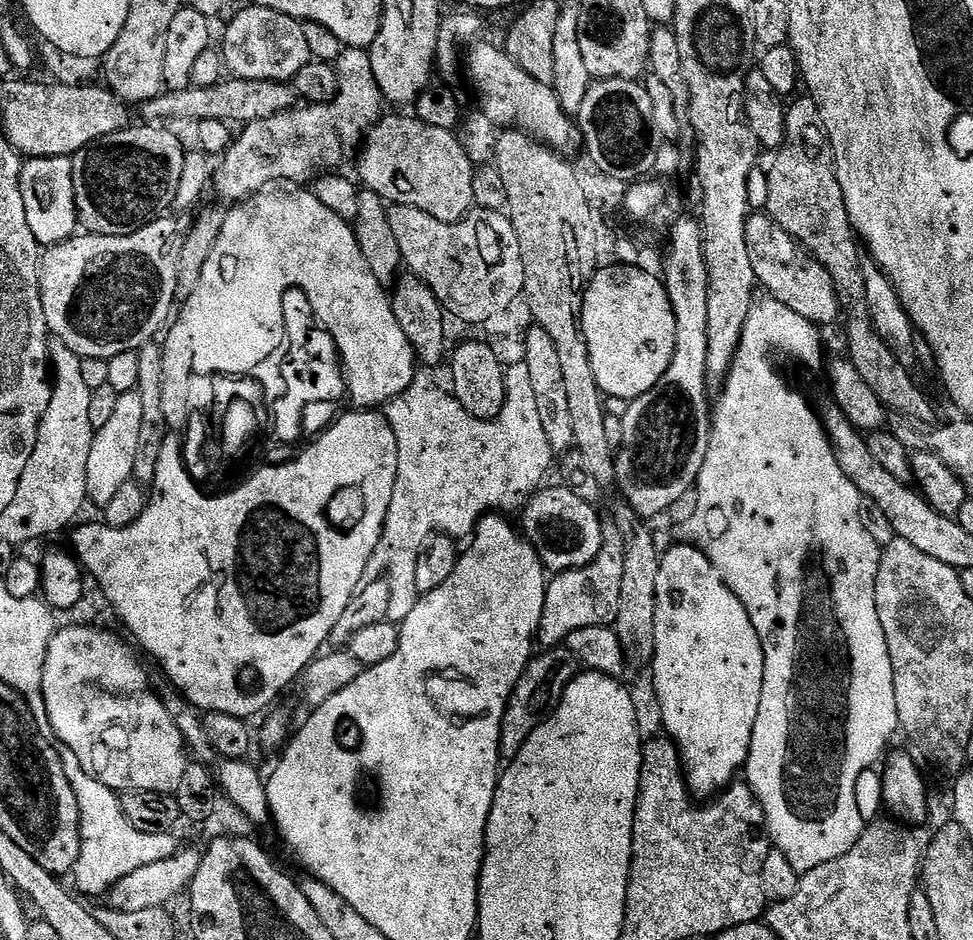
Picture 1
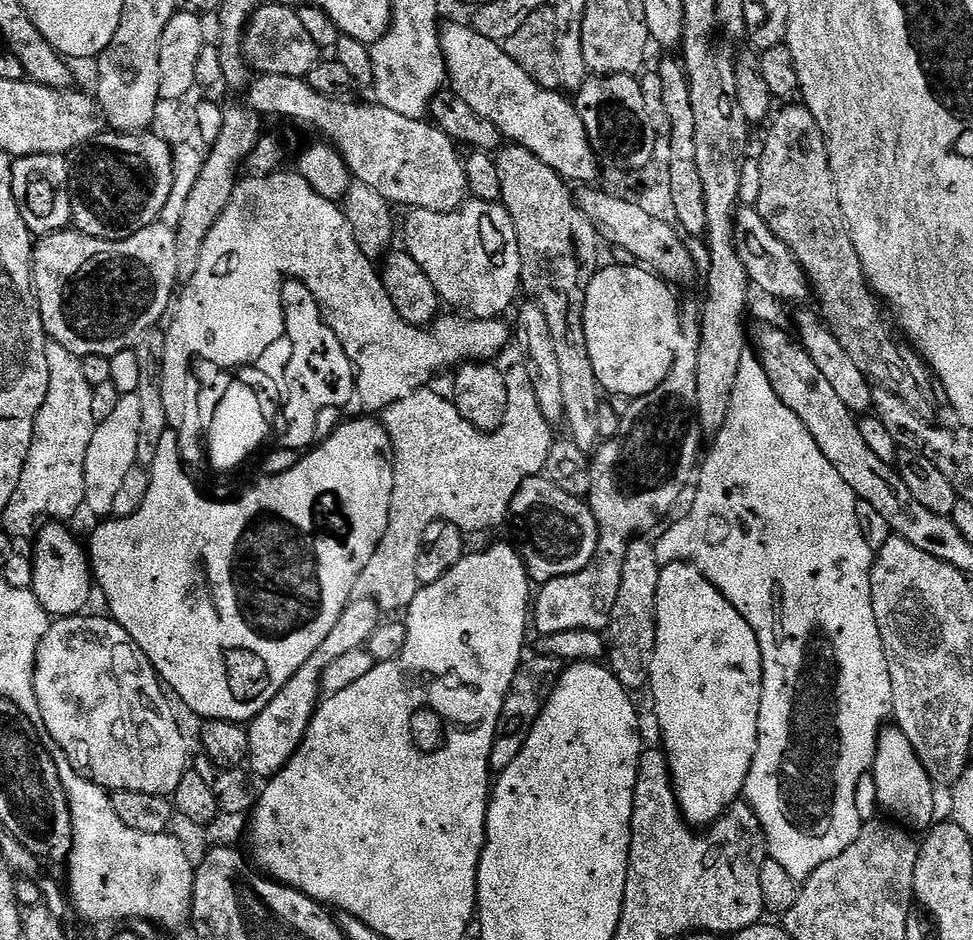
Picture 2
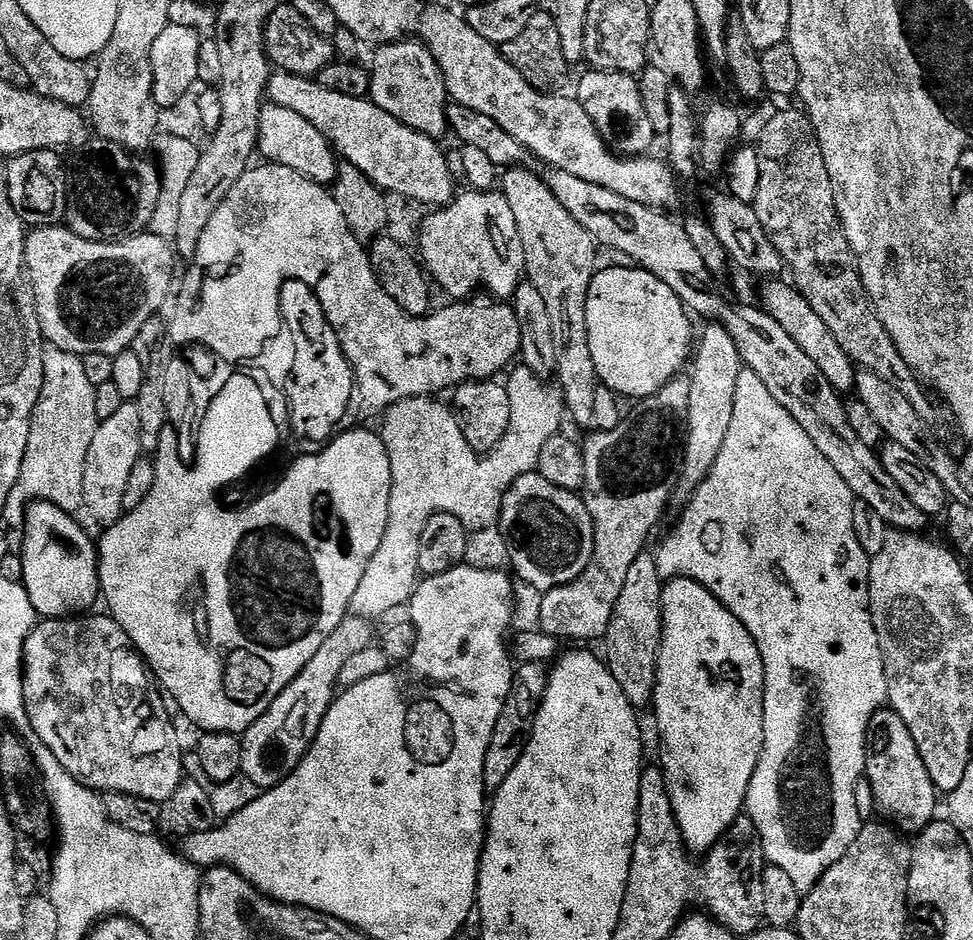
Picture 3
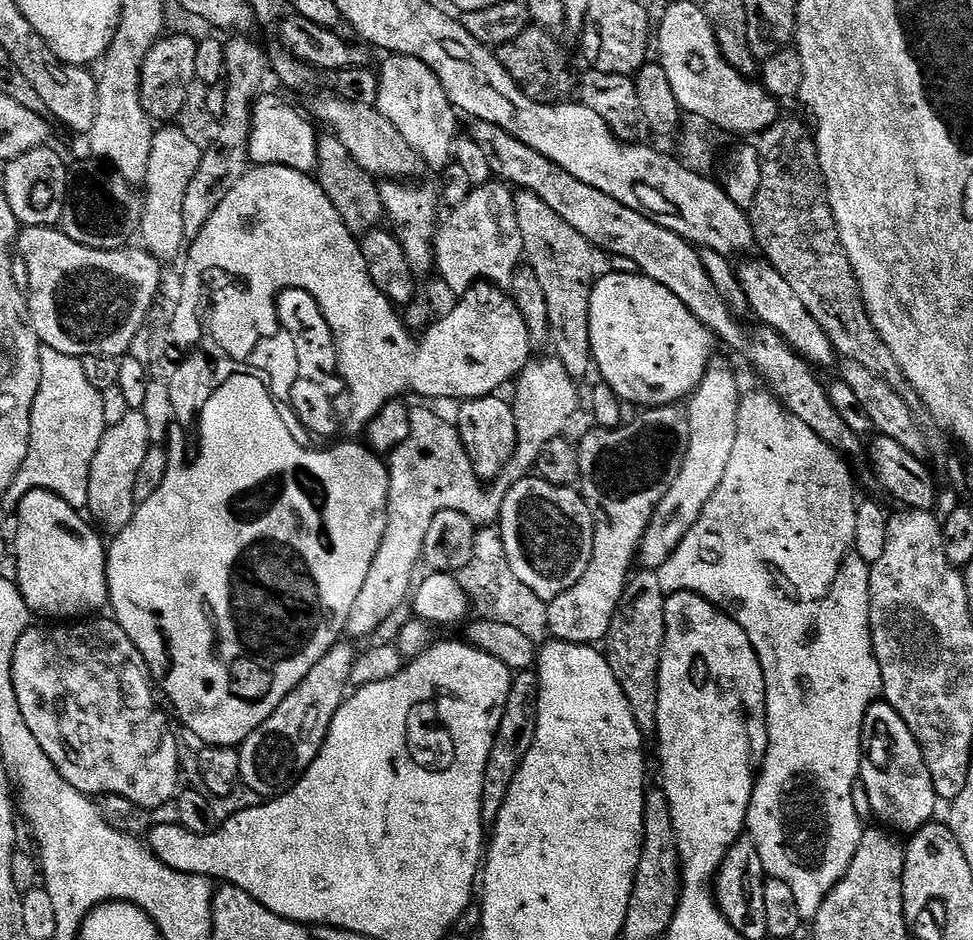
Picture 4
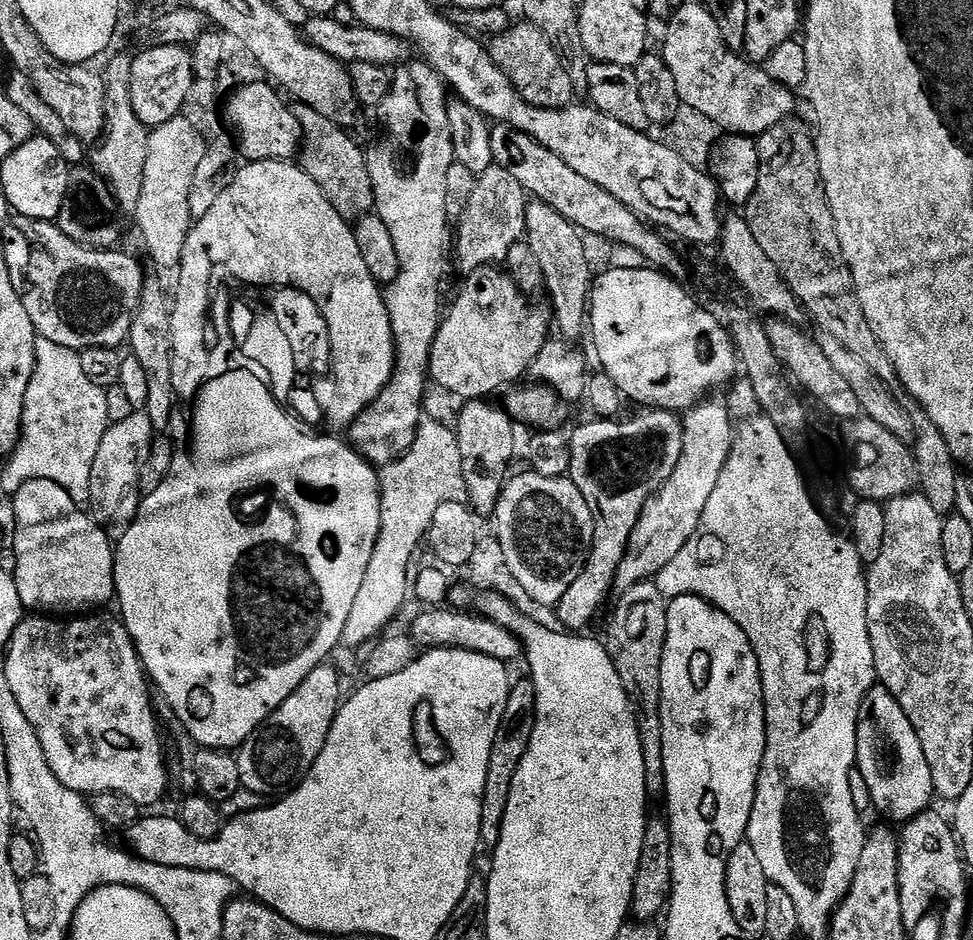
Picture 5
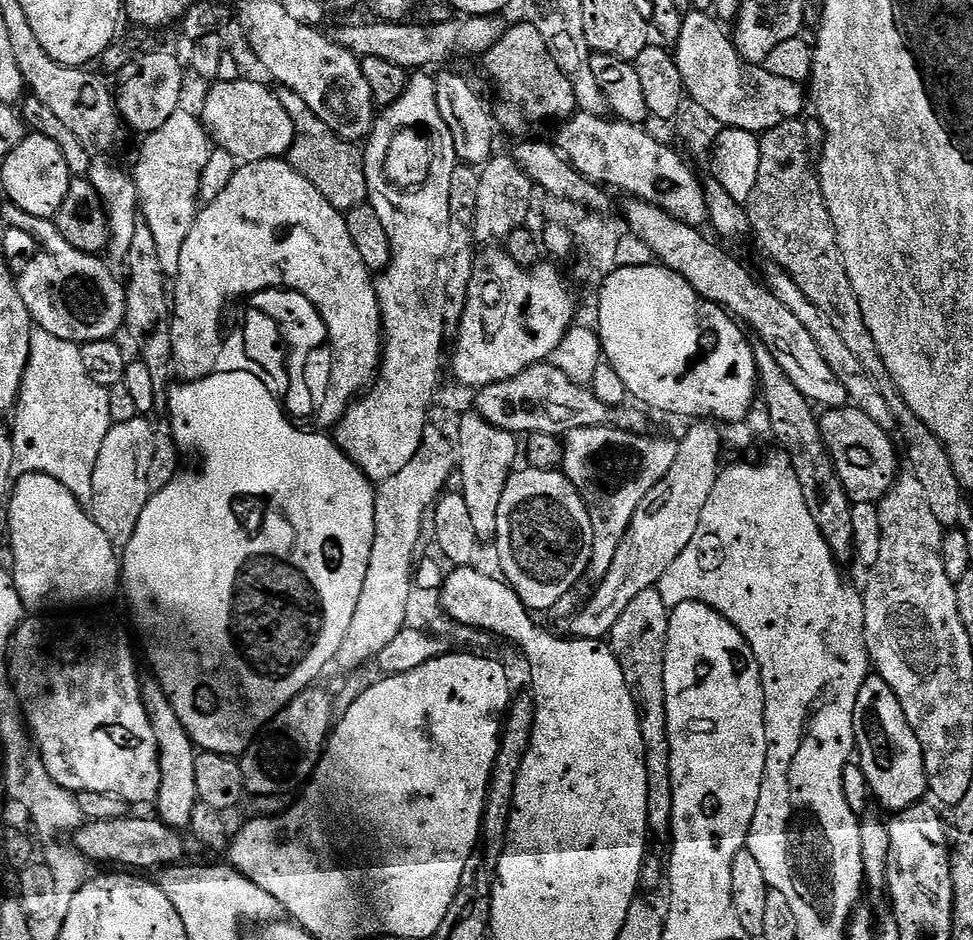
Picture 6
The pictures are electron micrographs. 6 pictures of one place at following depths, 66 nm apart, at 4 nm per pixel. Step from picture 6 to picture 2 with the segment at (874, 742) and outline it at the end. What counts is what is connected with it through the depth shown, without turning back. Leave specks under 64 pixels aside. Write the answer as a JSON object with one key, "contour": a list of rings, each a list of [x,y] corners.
{"contour":[[[881,727],[876,743],[876,761],[872,764],[870,775],[874,777],[874,786],[878,790],[879,807],[883,811],[885,808],[897,825],[908,830],[928,830],[933,827],[937,819],[935,816],[938,788],[932,783],[930,774],[926,774],[926,766],[922,766],[914,746],[910,746],[910,738],[906,738],[906,734],[902,734],[900,728]]]}

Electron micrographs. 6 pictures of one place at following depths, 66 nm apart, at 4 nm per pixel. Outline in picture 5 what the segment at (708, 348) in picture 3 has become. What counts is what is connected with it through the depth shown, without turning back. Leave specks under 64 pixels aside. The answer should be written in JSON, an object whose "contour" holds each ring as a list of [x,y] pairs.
{"contour":[[[709,399],[707,402],[695,404],[683,413],[684,437],[682,438],[682,458],[678,458],[678,466],[674,466],[674,474],[664,483],[659,490],[651,496],[630,534],[630,542],[626,546],[626,554],[618,566],[618,574],[614,585],[617,593],[630,590],[630,586],[638,586],[638,582],[652,580],[672,559],[682,551],[682,546],[690,542],[694,530],[698,530],[698,522],[702,518],[702,510],[706,510],[706,502],[710,502],[710,494],[714,494],[714,486],[718,486],[718,474],[728,461],[732,453],[734,439],[734,424],[728,408],[720,400]]]}

